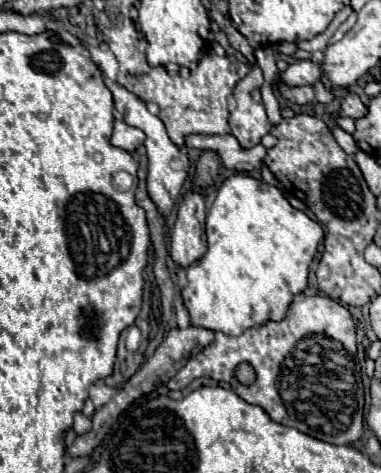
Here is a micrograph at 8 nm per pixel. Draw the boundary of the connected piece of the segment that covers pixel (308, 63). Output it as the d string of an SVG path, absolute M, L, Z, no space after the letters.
M297 60L279 72L279 80L287 86L313 86L323 78L323 66L313 60Z

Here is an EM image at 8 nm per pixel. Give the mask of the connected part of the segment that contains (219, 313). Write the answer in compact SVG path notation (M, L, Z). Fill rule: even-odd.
M247 174L227 178L221 184L207 216L207 252L199 262L187 268L189 286L181 290L183 302L191 314L191 322L195 326L209 328L213 332L221 330L225 334L241 334L241 330L245 330L245 320L251 322L247 328L257 326L253 316L263 316L263 322L281 322L287 316L293 298L307 288L309 264L321 238L323 228L301 210L295 210L279 188L259 182Z

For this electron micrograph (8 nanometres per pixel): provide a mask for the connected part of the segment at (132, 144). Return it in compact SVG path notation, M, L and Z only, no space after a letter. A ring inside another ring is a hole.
M115 120L115 130L111 136L111 144L117 148L123 148L127 152L135 152L139 144L143 144L145 134L133 126L127 126L123 120Z

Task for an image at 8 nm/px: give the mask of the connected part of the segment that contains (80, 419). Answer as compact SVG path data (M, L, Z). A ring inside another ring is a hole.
M75 414L73 430L75 430L75 434L77 434L77 436L81 436L81 434L87 434L87 432L91 432L91 420L89 420L89 418L85 418L83 414Z

